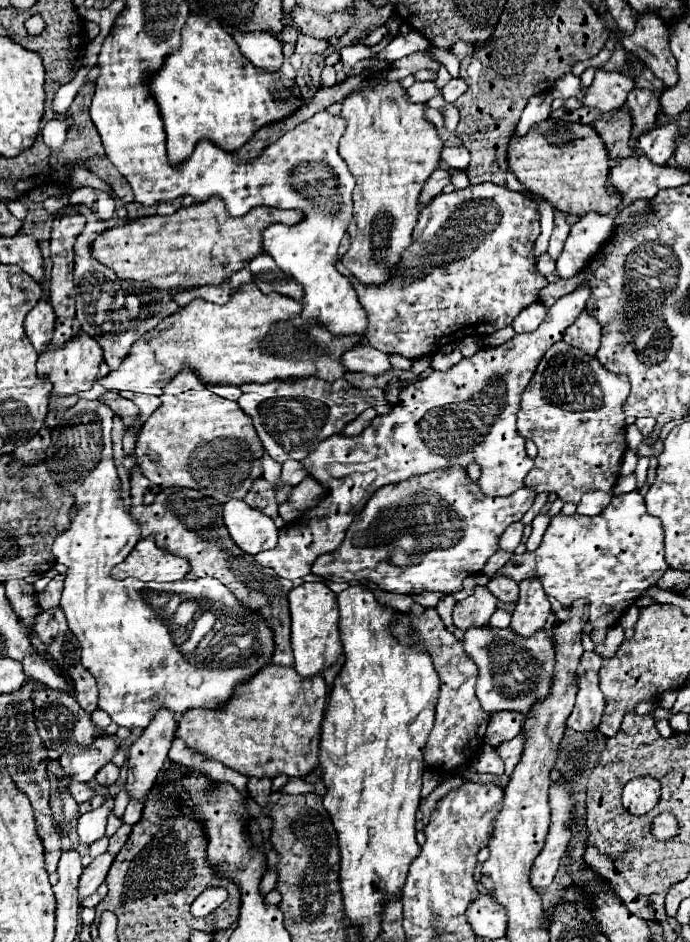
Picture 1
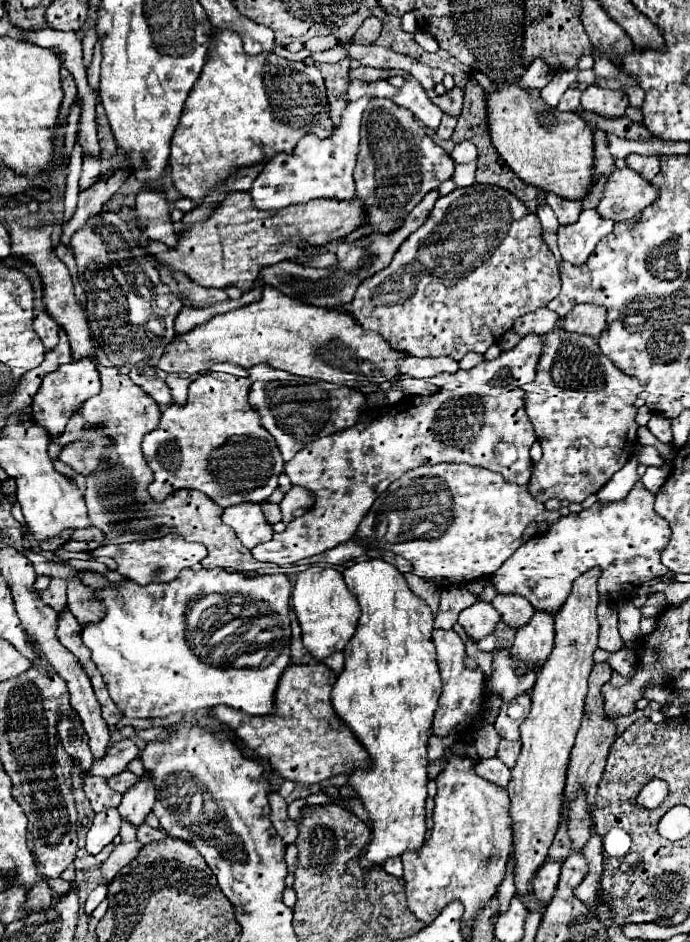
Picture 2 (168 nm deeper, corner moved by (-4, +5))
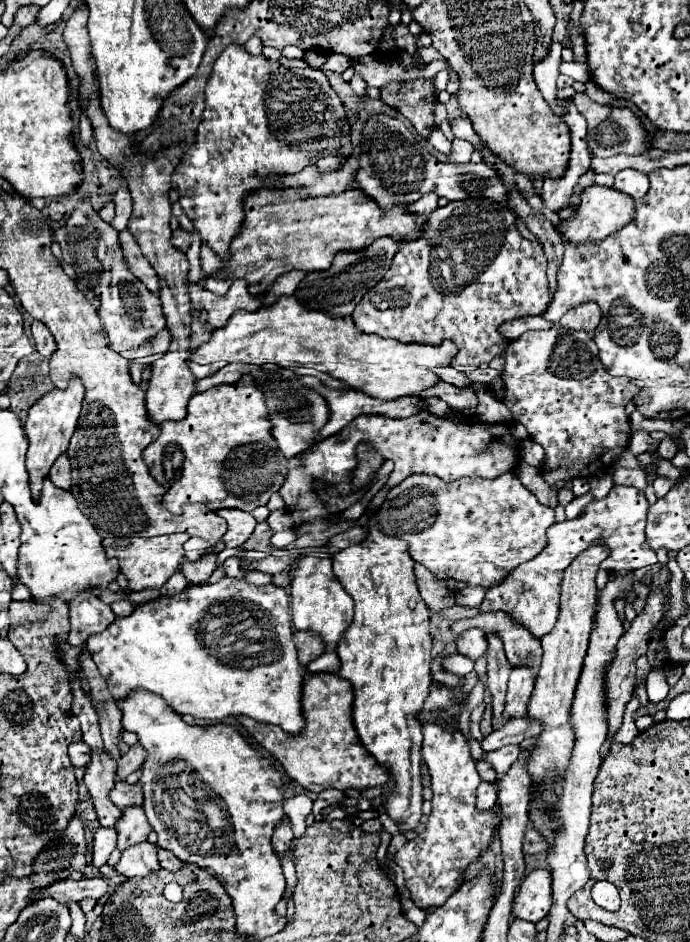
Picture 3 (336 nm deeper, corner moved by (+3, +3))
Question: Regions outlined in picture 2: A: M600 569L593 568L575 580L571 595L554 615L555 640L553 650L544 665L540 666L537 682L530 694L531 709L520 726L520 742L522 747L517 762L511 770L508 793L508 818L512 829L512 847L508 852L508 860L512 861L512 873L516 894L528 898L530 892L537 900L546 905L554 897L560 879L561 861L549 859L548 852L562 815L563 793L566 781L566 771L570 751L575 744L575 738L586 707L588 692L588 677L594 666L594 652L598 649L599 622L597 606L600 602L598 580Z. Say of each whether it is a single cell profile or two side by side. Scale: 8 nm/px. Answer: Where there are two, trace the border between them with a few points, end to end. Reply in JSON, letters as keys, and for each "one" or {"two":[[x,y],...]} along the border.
{"A":{"two":[[548,858],[533,874],[529,886],[531,891]]}}

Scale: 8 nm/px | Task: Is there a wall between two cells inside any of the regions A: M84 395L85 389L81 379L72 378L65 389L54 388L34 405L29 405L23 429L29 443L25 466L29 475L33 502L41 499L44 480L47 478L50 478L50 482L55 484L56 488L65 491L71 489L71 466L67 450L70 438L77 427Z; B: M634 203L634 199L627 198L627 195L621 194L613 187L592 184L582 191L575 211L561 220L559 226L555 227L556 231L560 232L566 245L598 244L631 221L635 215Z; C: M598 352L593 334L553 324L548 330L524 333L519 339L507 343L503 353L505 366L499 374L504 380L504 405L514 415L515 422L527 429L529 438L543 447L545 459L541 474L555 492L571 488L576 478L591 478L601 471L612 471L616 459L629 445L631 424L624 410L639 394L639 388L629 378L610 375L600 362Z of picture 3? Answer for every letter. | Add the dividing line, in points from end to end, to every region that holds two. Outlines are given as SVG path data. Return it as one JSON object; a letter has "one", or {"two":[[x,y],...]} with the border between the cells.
{"A":{"two":[[66,454],[63,453],[51,465],[48,473],[49,477]]},"B":"one","C":"one"}

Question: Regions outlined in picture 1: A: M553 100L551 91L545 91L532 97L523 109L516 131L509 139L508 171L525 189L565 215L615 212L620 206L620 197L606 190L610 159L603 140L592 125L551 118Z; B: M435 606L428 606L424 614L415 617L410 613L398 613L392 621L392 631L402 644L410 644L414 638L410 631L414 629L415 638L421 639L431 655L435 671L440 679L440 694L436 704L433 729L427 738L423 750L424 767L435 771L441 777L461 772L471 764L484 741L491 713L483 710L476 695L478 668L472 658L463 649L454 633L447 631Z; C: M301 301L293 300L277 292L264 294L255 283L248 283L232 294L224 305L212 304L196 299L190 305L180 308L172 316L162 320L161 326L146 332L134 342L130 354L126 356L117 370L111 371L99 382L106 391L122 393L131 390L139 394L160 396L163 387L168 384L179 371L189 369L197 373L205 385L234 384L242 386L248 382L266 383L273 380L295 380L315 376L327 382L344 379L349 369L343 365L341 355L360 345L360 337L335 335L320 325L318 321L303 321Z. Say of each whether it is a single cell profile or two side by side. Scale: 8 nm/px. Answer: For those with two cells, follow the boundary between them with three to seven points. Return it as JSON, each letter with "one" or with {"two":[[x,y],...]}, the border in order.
{"A":{"two":[[549,117],[534,124],[522,135],[515,133]]},"B":"one","C":"one"}

